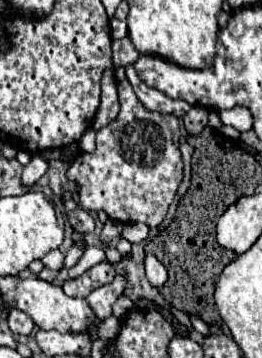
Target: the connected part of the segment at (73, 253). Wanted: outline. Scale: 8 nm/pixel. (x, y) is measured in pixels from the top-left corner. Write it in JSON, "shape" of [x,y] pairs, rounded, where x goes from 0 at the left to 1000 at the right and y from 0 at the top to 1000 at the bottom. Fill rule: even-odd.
{"shape":[[[317,676],[286,679],[256,704],[244,723],[244,743],[252,749],[271,749],[294,737],[309,712],[305,693],[324,693],[324,682]]]}

